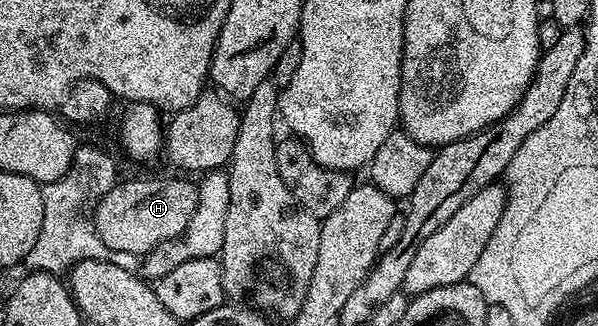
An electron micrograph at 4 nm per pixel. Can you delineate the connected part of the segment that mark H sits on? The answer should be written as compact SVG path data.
M185 177L177 178L181 179L129 179L126 183L114 182L111 190L97 200L91 211L91 222L99 241L103 241L103 245L112 251L143 257L155 249L155 245L181 236L187 221L191 221L191 213L195 213L197 208L197 183L188 183Z

